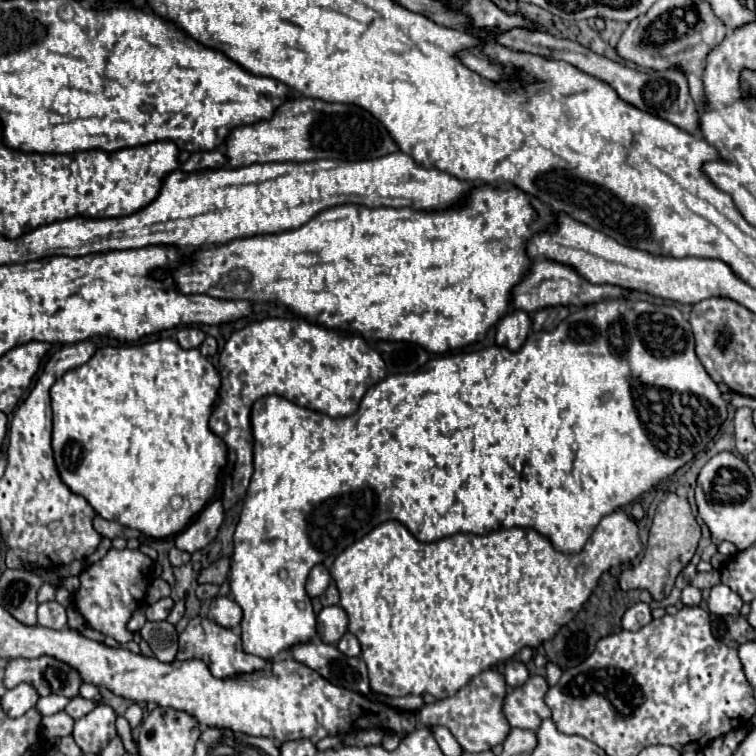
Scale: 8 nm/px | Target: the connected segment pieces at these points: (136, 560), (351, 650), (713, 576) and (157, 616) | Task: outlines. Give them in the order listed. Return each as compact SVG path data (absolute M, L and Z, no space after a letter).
M110 548L100 562L90 564L90 568L84 574L80 574L80 590L74 594L74 604L84 616L86 624L102 632L104 636L112 636L120 644L130 642L132 632L128 630L128 620L146 596L146 588L150 584L150 566L152 560L146 554L128 548Z
M346 632L340 640L338 640L338 650L344 652L346 656L360 656L360 644L356 640L356 636L352 632Z
M698 572L696 578L692 580L692 586L704 590L704 588L712 588L712 586L716 586L718 582L720 582L718 572L710 572L710 574L708 574L708 572Z
M160 598L158 602L154 602L152 606L148 606L146 610L146 618L148 620L166 620L166 616L170 614L174 602L172 598Z

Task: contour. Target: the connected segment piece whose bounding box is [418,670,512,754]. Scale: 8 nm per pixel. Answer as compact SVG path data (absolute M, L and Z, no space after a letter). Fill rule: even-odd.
M486 670L478 676L474 676L474 680L470 680L470 684L466 684L454 696L438 700L428 706L422 706L418 712L418 722L422 726L448 728L454 734L454 738L458 740L458 744L470 754L486 752L486 750L492 750L496 744L502 744L512 730L506 716L502 714L504 698L506 698L504 676L498 670Z

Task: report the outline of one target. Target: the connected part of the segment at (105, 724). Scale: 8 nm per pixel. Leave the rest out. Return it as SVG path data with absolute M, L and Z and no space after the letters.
M98 704L84 718L74 724L74 740L82 752L100 752L116 736L116 712L108 704Z

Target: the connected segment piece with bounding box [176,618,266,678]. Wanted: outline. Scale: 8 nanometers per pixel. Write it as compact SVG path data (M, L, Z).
M192 618L188 622L186 630L178 638L176 658L178 660L198 658L198 660L208 664L212 676L216 676L216 678L230 678L230 676L236 676L236 674L250 674L250 672L264 670L264 666L266 666L266 660L262 660L254 654L246 654L242 650L242 642L240 642L238 634L234 634L230 628L222 628L220 624L216 624L208 618Z

